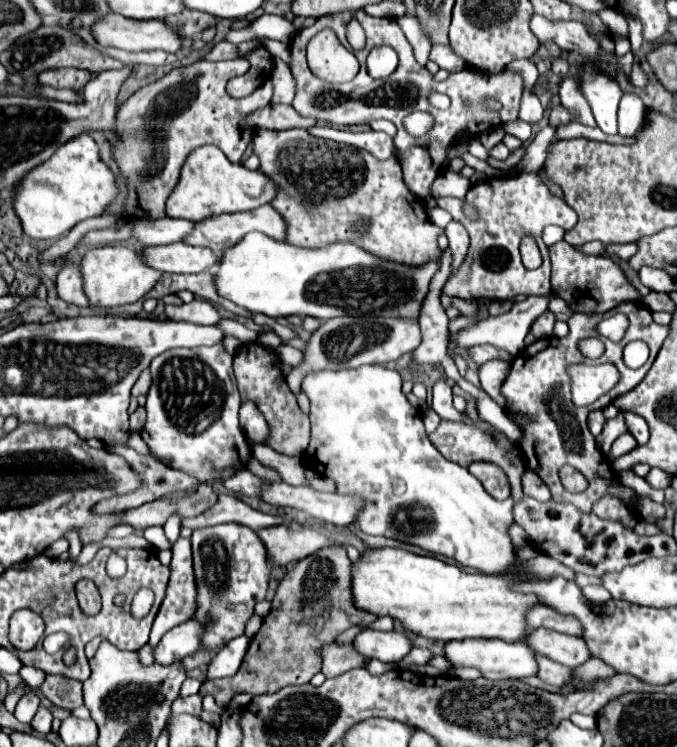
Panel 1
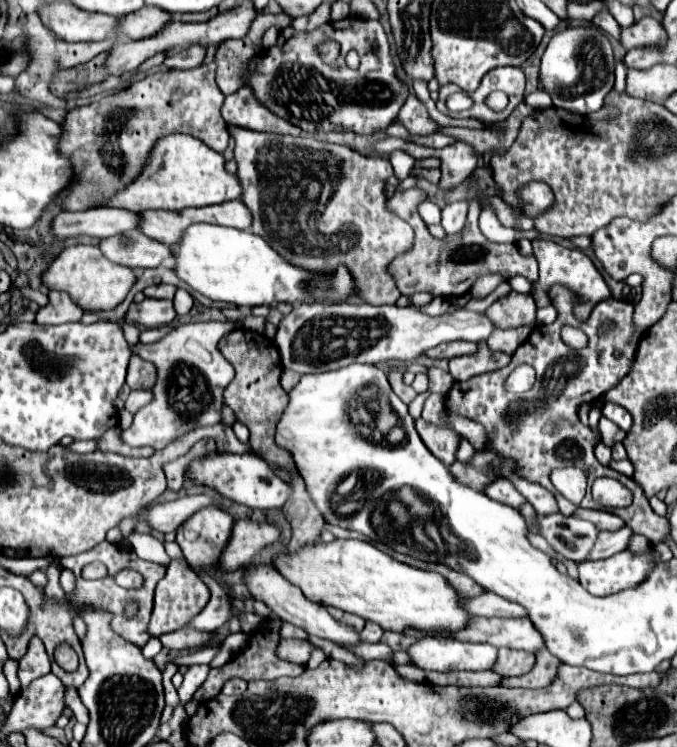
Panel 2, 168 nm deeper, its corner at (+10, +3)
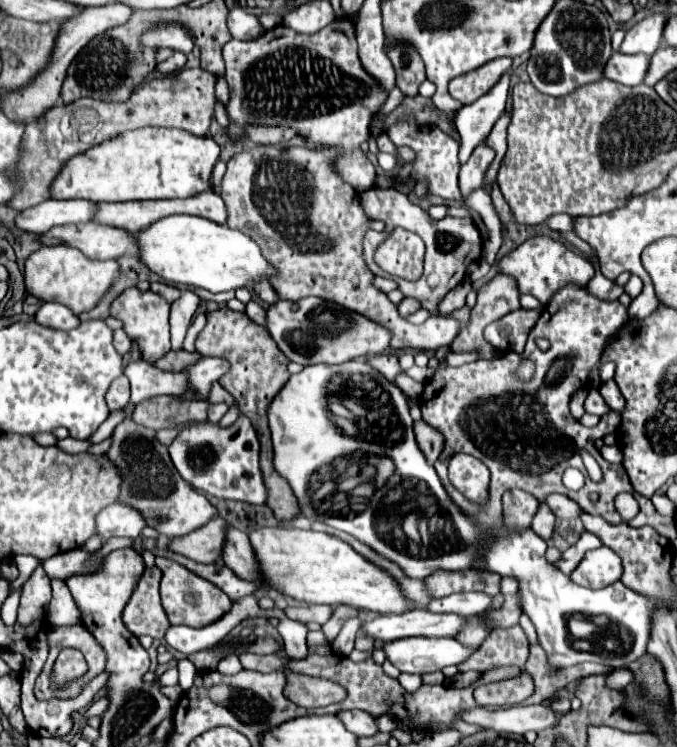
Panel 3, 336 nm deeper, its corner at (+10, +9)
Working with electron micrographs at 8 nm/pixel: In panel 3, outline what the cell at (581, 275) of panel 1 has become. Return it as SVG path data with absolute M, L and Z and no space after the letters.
M532 237L518 245L514 251L498 261L498 271L514 277L518 291L534 295L542 305L552 299L558 287L562 289L566 283L586 285L594 277L594 267L584 255L568 249L562 241L554 241L548 237Z

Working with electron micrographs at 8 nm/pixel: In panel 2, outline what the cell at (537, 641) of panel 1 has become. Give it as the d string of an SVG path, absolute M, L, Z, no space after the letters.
M478 617L470 629L454 633L454 639L462 641L486 641L494 647L510 647L528 653L546 649L544 637L530 619L486 619Z

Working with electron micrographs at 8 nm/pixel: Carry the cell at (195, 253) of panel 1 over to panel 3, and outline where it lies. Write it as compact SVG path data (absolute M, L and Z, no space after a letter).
M100 223L60 225L38 237L40 245L70 245L90 259L116 259L118 255L136 255L134 235Z

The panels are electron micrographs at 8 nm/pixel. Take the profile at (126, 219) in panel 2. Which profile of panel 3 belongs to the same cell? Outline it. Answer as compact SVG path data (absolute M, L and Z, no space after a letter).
M46 199L26 211L20 211L14 219L16 227L28 233L44 233L54 225L68 225L68 223L86 223L94 219L96 203L78 201L54 201Z

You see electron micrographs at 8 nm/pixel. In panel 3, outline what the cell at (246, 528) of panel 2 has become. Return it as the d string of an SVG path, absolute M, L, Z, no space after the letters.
M222 517L210 519L210 523L194 529L188 535L174 537L168 543L168 551L180 553L198 563L214 563L220 557L228 523Z

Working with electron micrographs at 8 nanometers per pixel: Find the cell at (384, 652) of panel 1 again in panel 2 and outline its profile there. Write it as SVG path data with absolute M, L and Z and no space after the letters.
M270 565L252 567L248 571L248 575L246 575L246 583L248 583L248 589L250 589L254 599L264 601L272 609L272 613L276 613L282 621L292 623L292 625L304 629L308 635L316 635L316 637L328 639L328 641L338 643L338 645L358 645L358 643L362 643L360 633L352 625L340 623L334 617L330 617L330 613L326 611L324 605L318 605L318 603L306 599L302 589L298 589L288 579L284 579L274 567L270 567Z

